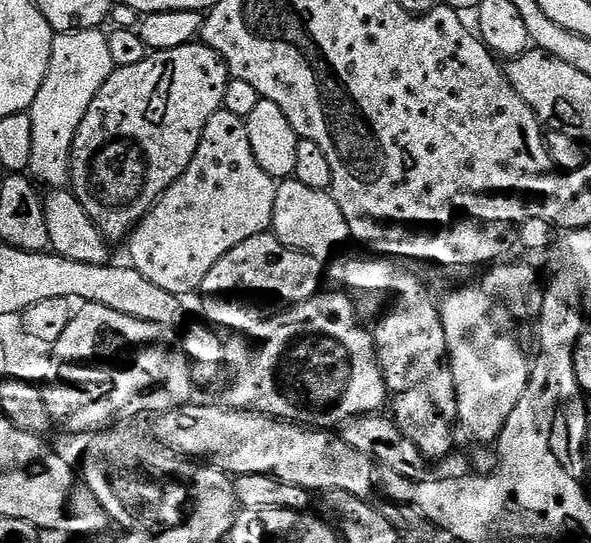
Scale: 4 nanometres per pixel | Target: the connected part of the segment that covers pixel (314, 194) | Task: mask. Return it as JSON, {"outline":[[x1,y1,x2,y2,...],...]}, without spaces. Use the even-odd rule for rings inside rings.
{"outline":[[293,178,281,181,276,187,270,228,272,235,284,246,300,250,323,262,329,262,346,243,349,245,352,240,348,222,344,222,344,214,340,214,340,206,336,206,333,195,321,188,304,186,304,182]]}

